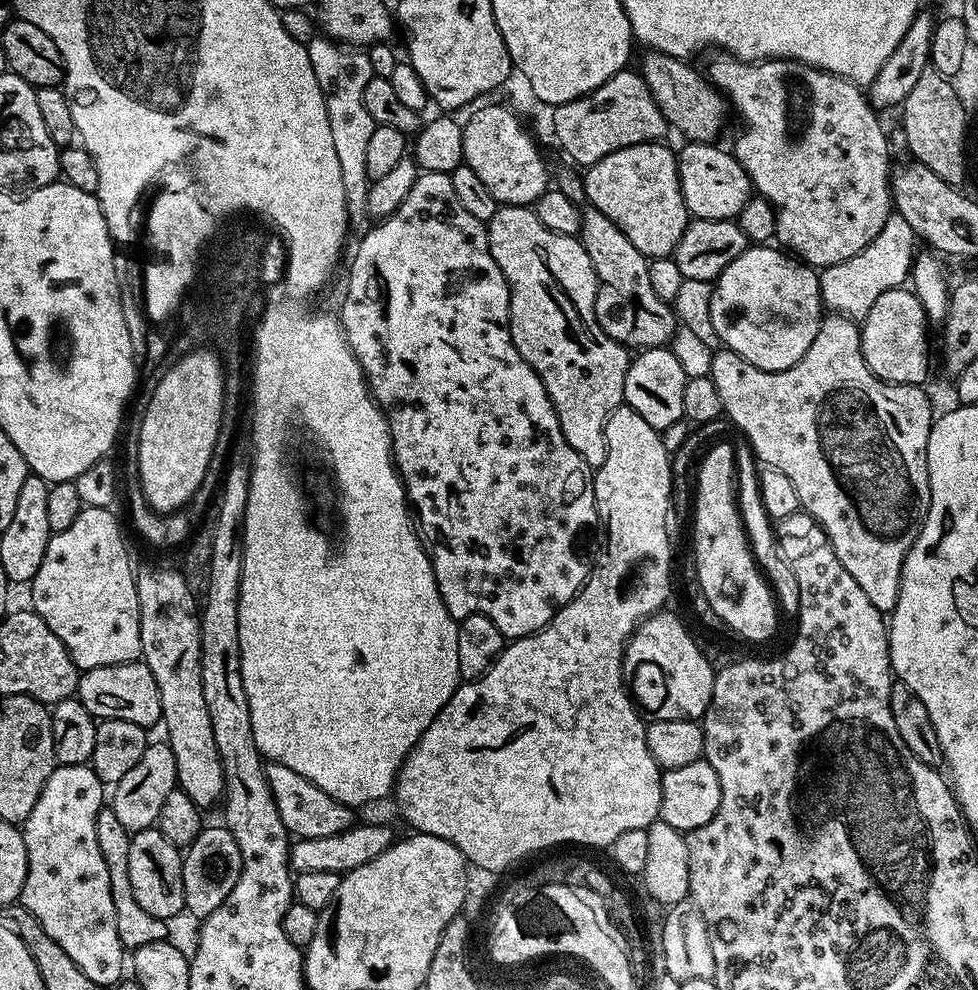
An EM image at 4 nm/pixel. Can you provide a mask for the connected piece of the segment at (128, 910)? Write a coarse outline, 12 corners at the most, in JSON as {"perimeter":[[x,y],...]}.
{"perimeter":[[111,806],[96,823],[98,848],[125,950],[168,940],[130,886],[130,842]]}

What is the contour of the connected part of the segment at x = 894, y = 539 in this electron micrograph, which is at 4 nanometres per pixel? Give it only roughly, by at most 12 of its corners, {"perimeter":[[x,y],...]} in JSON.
{"perimeter":[[825,315],[710,377],[870,606],[891,614],[932,497],[934,411]]}

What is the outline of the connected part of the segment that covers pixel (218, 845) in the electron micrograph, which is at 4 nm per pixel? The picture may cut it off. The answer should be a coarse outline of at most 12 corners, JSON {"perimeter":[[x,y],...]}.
{"perimeter":[[227,826],[183,853],[184,907],[214,914],[242,874]]}

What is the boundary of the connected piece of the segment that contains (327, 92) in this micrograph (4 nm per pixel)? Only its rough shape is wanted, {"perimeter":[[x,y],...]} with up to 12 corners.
{"perimeter":[[324,36],[307,44],[341,167],[348,234],[369,232],[367,143],[362,102],[367,53]]}

